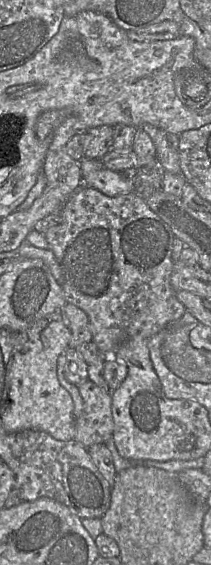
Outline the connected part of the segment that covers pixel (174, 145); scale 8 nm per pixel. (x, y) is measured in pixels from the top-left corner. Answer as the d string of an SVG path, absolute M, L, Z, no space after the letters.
M144 124L142 128L149 134L155 145L157 164L161 170L172 174L181 174L178 151L179 135L151 124Z

